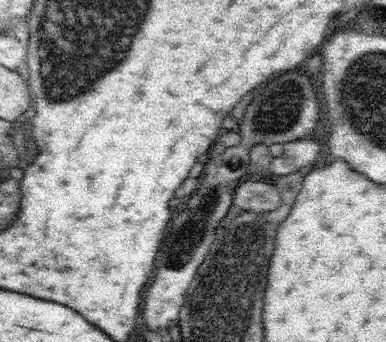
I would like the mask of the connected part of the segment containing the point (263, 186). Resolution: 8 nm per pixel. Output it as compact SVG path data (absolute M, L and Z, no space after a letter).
M247 179L232 190L232 206L253 214L267 214L281 206L282 198L275 184L267 184L262 179Z

